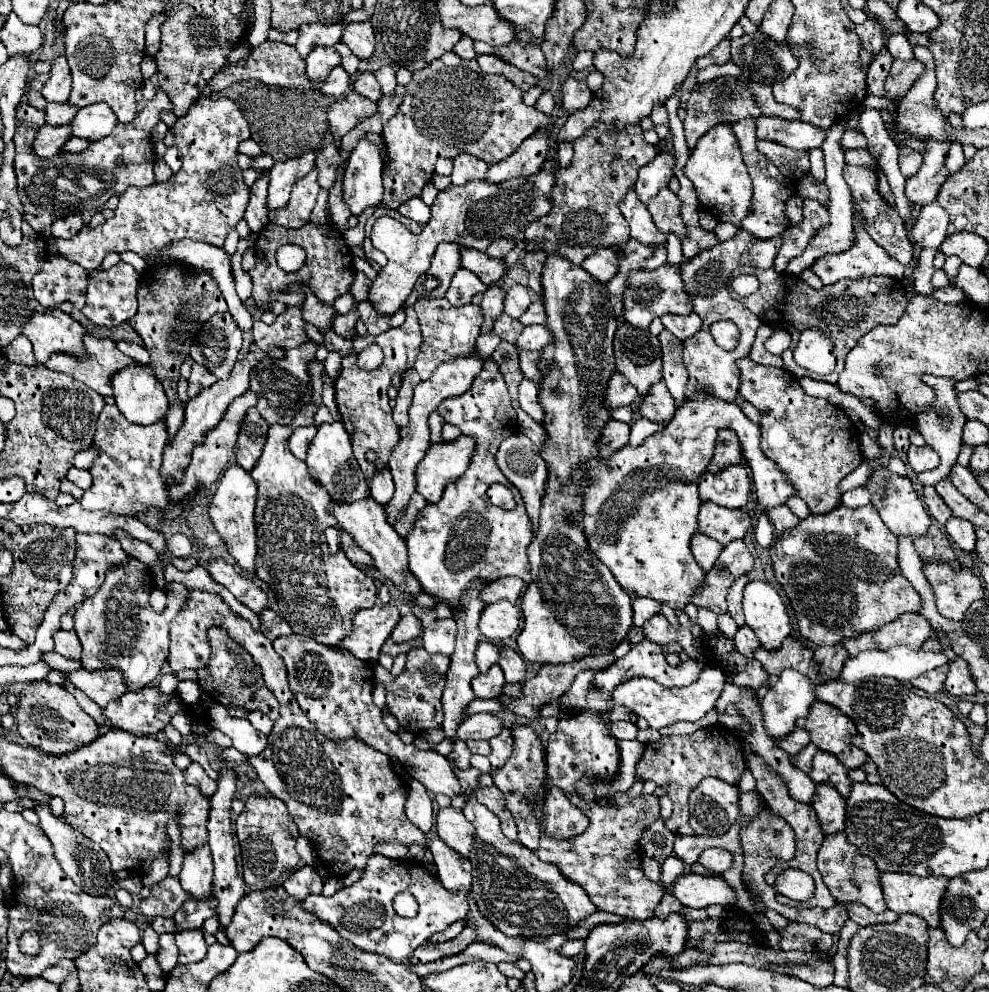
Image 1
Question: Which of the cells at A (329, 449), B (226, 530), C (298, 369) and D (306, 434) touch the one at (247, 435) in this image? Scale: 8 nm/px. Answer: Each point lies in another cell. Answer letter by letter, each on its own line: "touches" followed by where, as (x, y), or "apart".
A: apart
B: touches (243, 467)
C: touches (261, 415)
D: apart

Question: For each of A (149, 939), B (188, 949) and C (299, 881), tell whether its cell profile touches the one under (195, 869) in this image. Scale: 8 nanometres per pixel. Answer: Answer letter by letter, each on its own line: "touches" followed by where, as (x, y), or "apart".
A: apart
B: apart
C: apart

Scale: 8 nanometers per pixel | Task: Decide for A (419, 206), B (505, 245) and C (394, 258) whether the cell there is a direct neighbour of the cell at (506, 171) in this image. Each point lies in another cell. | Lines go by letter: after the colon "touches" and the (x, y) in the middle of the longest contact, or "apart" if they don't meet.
A: apart
B: apart
C: touches (519, 175)

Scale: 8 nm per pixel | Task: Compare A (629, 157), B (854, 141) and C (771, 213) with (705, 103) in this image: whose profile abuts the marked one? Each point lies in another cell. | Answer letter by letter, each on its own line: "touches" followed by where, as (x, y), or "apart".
A: apart
B: apart
C: touches (744, 118)

